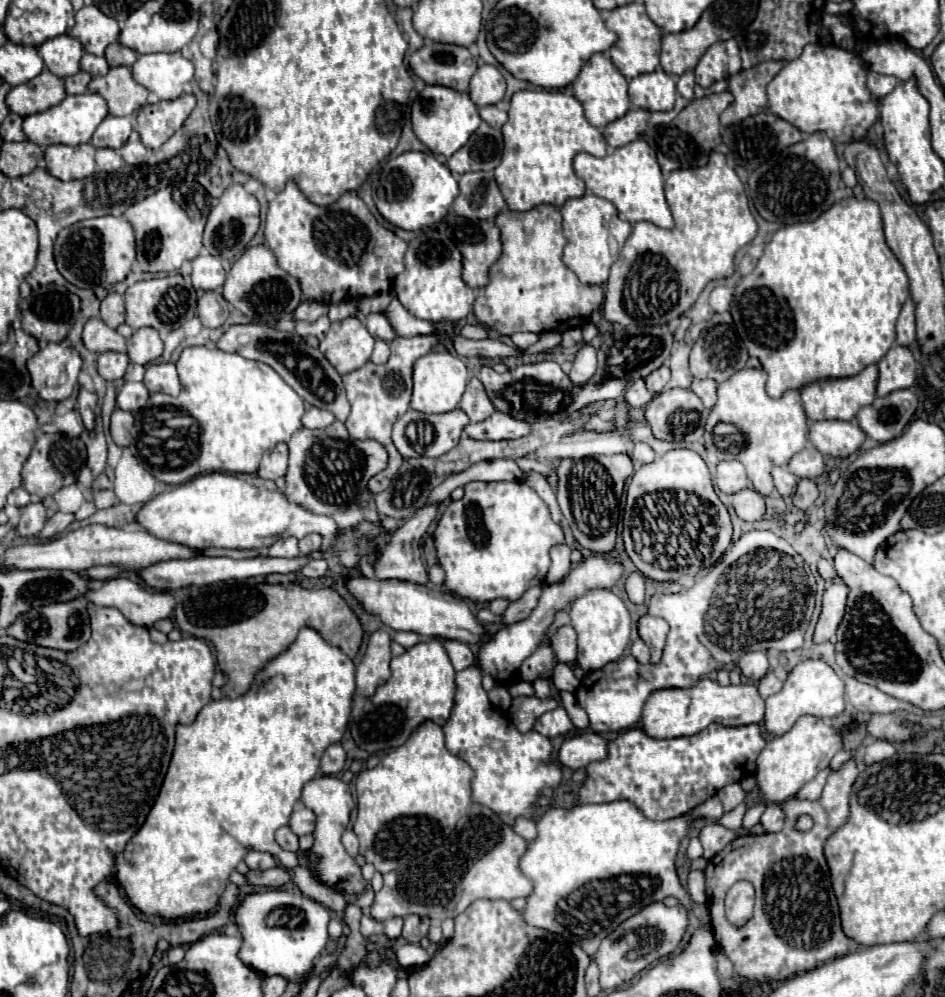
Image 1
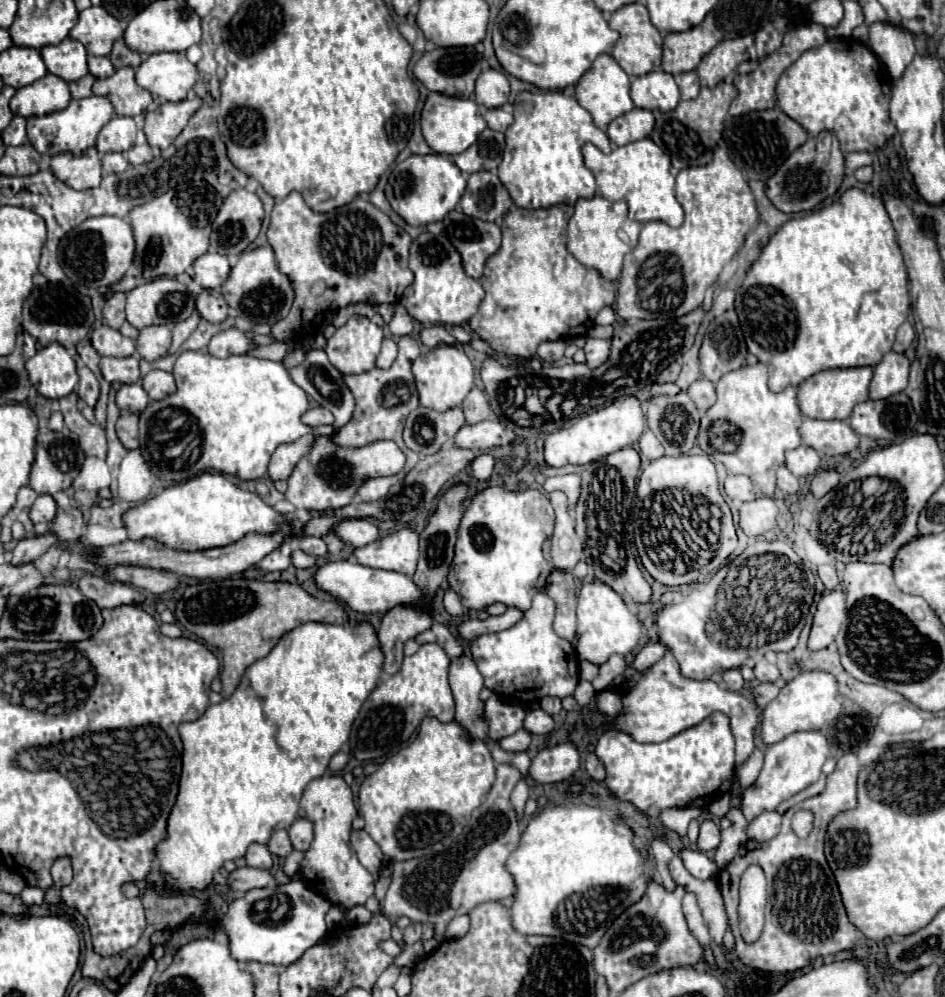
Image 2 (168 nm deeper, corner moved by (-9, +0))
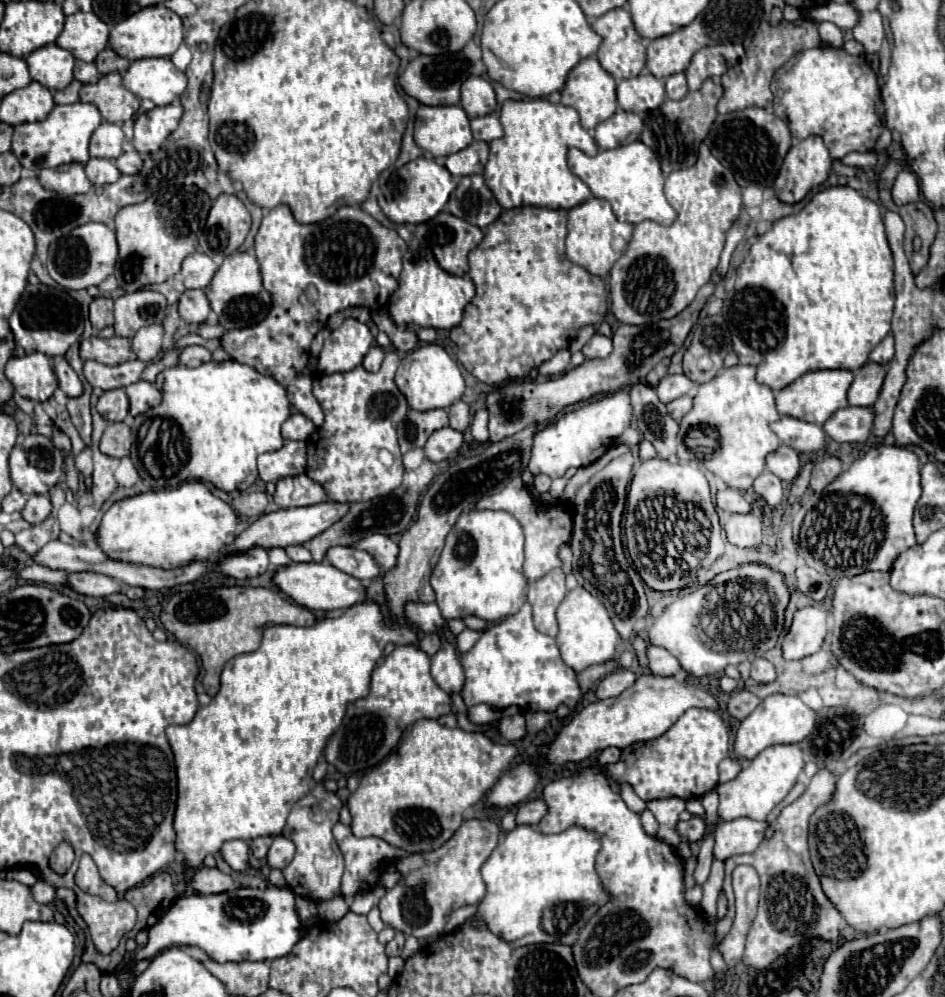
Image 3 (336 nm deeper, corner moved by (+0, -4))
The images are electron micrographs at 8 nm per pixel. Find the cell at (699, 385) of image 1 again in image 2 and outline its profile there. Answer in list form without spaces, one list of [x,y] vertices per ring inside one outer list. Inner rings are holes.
[[[701,378],[697,382],[693,382],[689,388],[687,388],[687,394],[689,398],[695,402],[697,410],[699,412],[705,412],[707,408],[713,406],[713,400],[715,400],[715,384]]]

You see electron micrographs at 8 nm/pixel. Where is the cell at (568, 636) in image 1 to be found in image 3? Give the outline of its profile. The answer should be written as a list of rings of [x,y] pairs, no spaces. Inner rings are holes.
[[[554,568],[540,580],[530,582],[528,586],[528,602],[534,610],[534,624],[536,630],[548,636],[558,634],[558,622],[556,622],[556,608],[560,606],[560,600],[568,594],[564,584],[564,572],[560,568]]]

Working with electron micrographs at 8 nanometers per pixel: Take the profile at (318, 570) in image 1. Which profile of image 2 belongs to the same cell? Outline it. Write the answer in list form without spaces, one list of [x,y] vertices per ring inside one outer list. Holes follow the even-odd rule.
[[[299,548],[293,550],[291,562],[293,562],[293,566],[297,566],[297,568],[311,568],[311,566],[315,566],[315,558],[309,556],[309,554],[305,554],[305,552],[301,552]]]

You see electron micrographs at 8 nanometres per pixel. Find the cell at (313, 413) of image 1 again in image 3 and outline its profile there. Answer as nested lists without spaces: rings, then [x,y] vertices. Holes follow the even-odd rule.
[[[292,414],[282,428],[282,436],[286,440],[306,440],[312,432],[316,430],[316,426],[312,424],[312,420],[308,420],[304,414]]]

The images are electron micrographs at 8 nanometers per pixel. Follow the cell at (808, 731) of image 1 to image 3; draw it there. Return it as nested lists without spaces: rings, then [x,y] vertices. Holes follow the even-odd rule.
[[[776,744],[766,748],[754,760],[744,762],[744,770],[738,774],[738,778],[718,786],[718,796],[720,796],[718,816],[722,820],[734,820],[740,816],[752,820],[766,820],[768,812],[778,802],[782,802],[784,796],[792,790],[802,770],[804,770],[804,758],[798,744]]]

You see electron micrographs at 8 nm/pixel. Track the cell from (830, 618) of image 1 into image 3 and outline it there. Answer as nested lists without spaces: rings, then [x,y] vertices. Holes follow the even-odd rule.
[[[808,606],[796,612],[792,628],[784,640],[784,658],[800,660],[820,650],[828,634],[828,612],[820,606]]]

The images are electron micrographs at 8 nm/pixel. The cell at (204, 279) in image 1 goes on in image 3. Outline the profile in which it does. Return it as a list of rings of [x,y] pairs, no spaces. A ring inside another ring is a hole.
[[[194,252],[182,262],[182,276],[186,288],[206,288],[218,266],[204,252]]]

